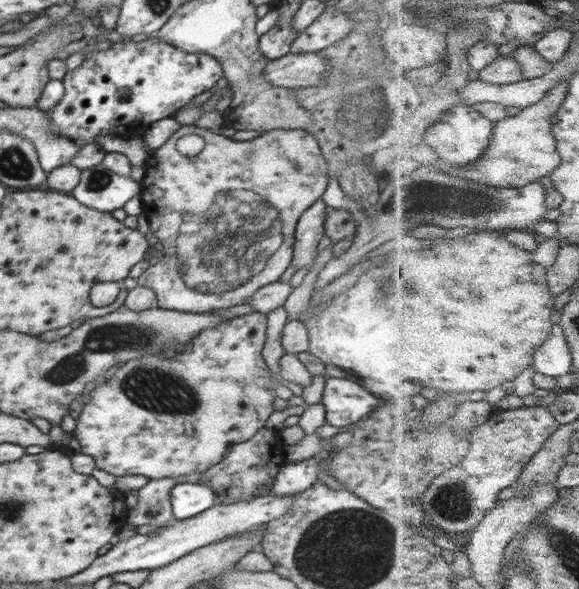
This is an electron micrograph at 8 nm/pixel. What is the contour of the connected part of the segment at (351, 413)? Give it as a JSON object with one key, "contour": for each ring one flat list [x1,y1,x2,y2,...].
{"contour":[[326,378,321,404,326,407,326,423,334,427,356,426,356,423,368,417,381,402,364,387,351,379]]}

